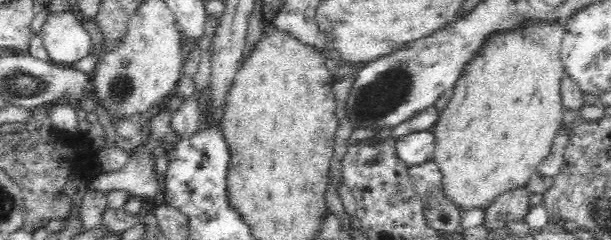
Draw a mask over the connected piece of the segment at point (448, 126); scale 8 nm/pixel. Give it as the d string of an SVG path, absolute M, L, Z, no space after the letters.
M528 18L511 27L494 29L470 54L460 76L451 86L452 96L433 128L433 161L444 174L448 195L462 211L489 207L503 192L526 187L530 178L538 174L540 162L548 156L553 140L561 132L564 118L560 88L565 67L559 60L559 52L565 21L562 18L552 21Z

